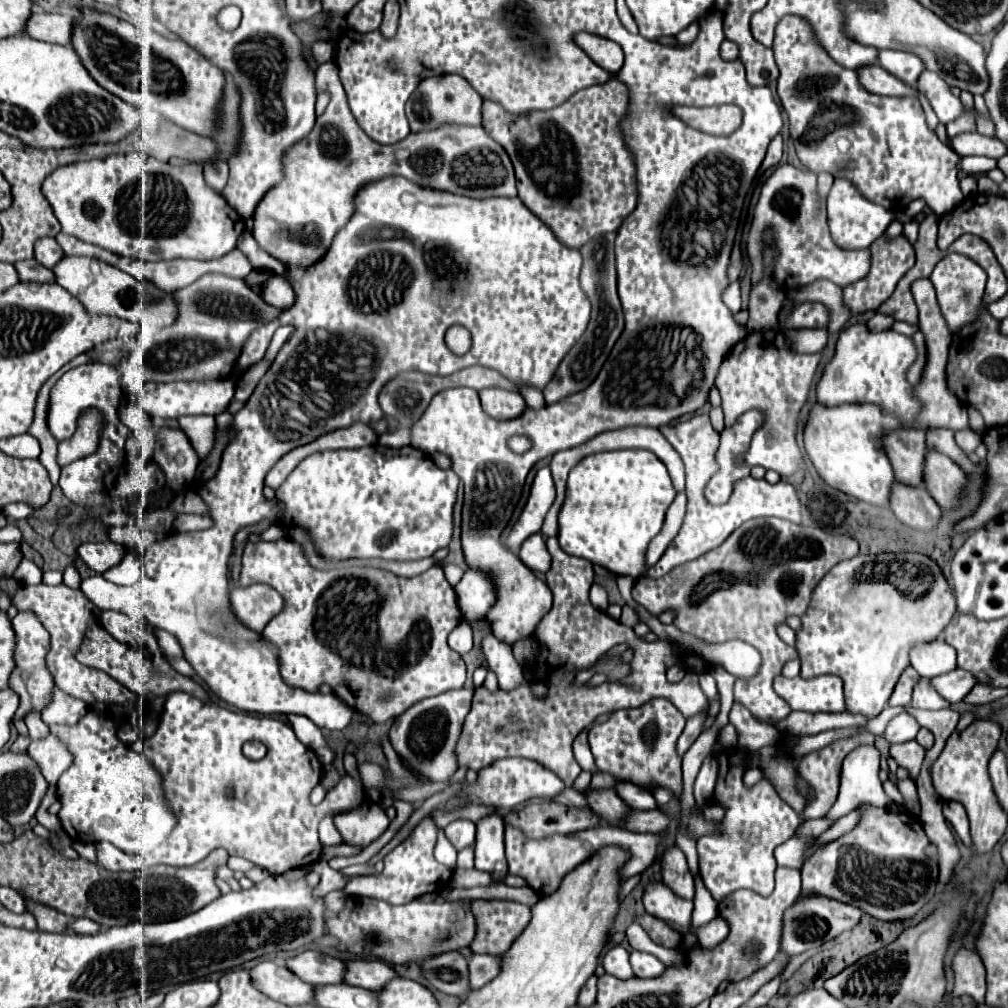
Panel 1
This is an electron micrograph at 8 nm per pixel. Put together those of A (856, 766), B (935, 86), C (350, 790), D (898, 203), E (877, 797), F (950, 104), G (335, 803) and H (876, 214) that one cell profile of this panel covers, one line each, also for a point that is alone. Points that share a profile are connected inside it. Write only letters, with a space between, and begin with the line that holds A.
A E
B F
C G
D
H

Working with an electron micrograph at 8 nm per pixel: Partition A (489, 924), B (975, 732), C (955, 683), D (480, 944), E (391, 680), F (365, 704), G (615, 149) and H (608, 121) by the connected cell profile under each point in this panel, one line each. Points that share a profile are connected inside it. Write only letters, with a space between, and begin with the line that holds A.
A D
B
C
E F
G H

